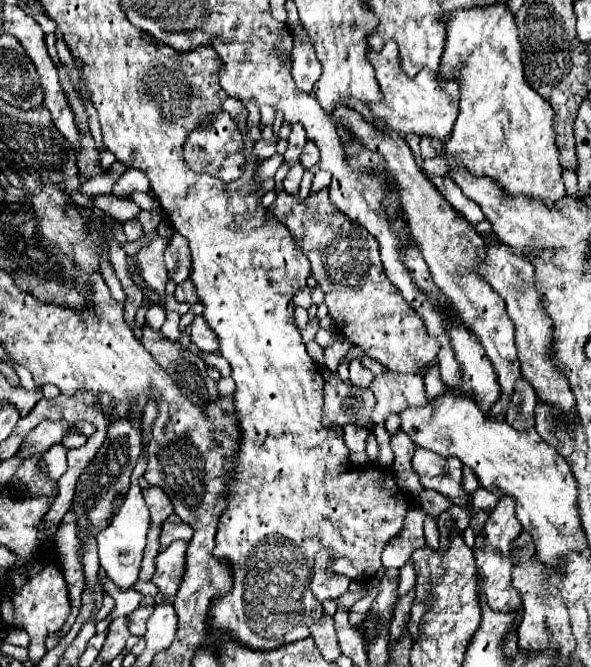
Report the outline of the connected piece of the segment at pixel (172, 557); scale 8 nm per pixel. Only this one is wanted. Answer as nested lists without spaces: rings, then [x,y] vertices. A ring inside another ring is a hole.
[[[173,542],[167,550],[159,552],[155,558],[155,574],[151,582],[159,588],[161,594],[173,598],[179,590],[179,580],[183,580],[187,542]]]

